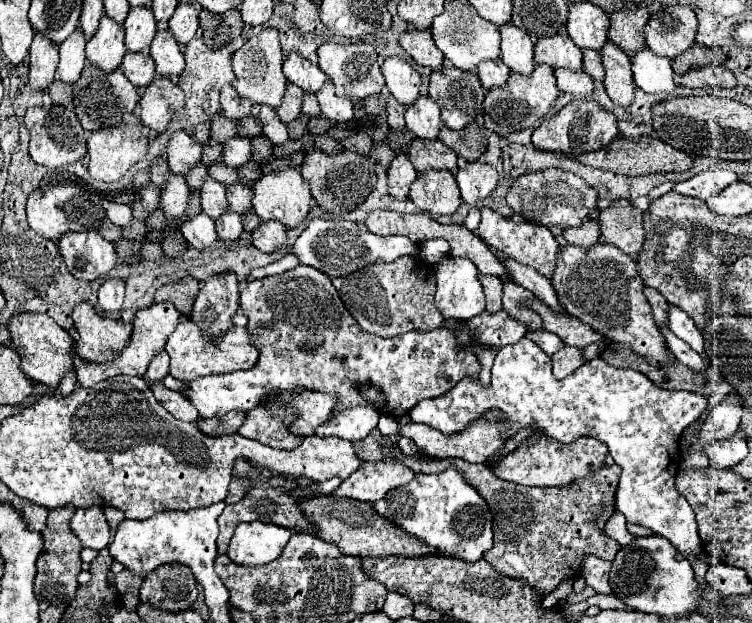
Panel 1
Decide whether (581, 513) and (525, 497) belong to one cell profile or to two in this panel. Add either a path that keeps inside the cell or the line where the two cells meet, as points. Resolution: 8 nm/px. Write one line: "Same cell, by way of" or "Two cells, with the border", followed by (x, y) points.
Same cell, by way of (574, 509), (561, 515)

